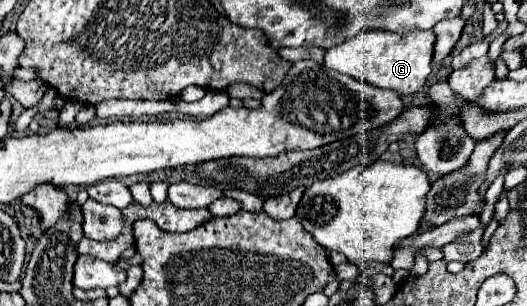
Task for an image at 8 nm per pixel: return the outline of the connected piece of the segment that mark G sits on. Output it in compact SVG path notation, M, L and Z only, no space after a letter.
M365 30L355 38L349 38L343 44L331 48L325 54L323 66L359 78L371 86L395 90L401 96L413 96L425 86L429 74L433 72L433 44L435 44L433 30L413 30L409 34Z

